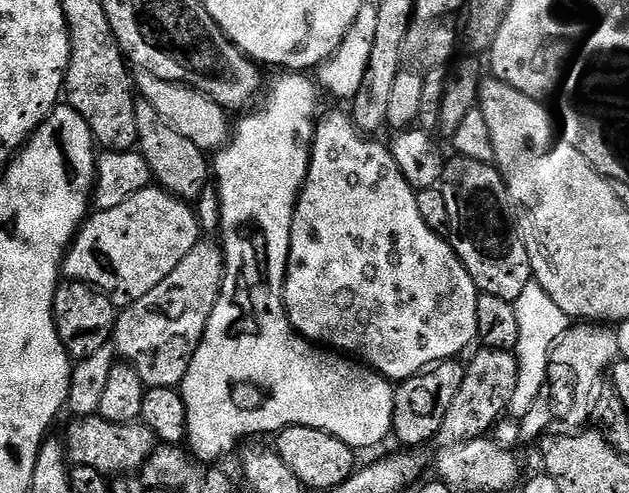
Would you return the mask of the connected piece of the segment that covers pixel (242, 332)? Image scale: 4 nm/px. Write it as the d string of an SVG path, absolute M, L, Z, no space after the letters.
M305 73L279 75L271 86L269 83L261 99L262 107L255 114L243 113L239 117L243 118L233 123L230 141L212 158L212 182L219 192L220 245L226 274L208 328L180 387L188 412L186 442L191 455L202 464L217 463L217 458L233 452L241 438L250 438L253 434L274 436L289 426L323 430L358 452L380 445L386 437L391 437L394 429L394 386L369 366L308 341L294 331L286 315L284 291L290 229L310 167L320 90L315 79Z

